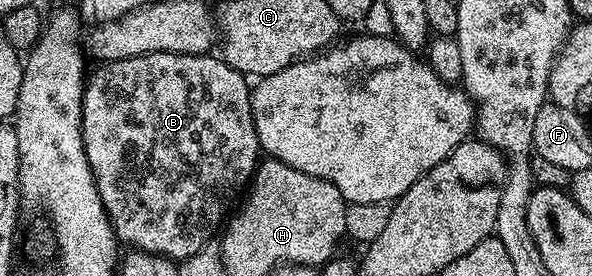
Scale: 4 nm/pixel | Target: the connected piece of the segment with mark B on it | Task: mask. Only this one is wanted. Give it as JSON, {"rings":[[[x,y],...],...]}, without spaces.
{"rings":[[[212,53],[146,56],[140,59],[139,64],[105,64],[97,69],[101,70],[94,74],[92,71],[85,83],[81,105],[81,135],[87,164],[91,166],[91,172],[95,176],[95,184],[99,188],[99,196],[103,200],[103,208],[109,217],[114,236],[122,247],[142,250],[148,254],[162,254],[164,258],[184,260],[195,256],[210,245],[209,237],[213,233],[216,235],[219,227],[226,221],[225,209],[228,208],[229,201],[233,197],[236,199],[248,187],[262,153],[251,112],[251,86],[250,83],[245,83],[248,82],[246,75],[240,74],[235,68],[228,66],[224,58]]]}

